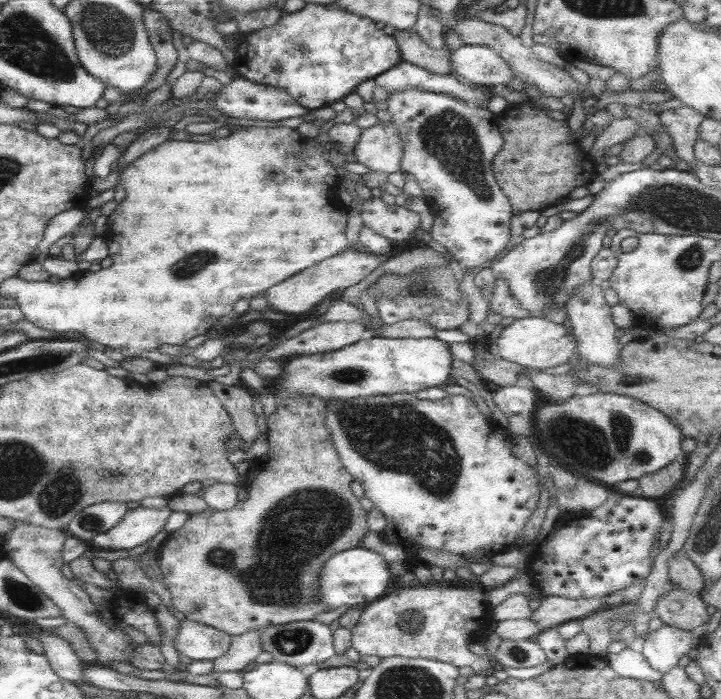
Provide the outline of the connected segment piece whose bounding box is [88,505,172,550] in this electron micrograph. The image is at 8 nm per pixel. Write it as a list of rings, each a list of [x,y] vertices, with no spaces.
[[[167,505],[159,508],[138,506],[129,509],[115,527],[95,534],[88,543],[93,549],[129,550],[151,540],[163,529],[171,513],[172,510]]]

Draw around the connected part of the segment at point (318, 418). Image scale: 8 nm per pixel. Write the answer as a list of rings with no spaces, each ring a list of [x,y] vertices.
[[[295,396],[295,398],[287,398],[287,400],[281,398],[279,402],[276,402],[275,412],[267,416],[266,425],[267,453],[261,459],[251,462],[243,483],[247,498],[237,501],[230,509],[222,510],[223,512],[217,512],[207,507],[202,512],[189,515],[183,526],[169,533],[165,543],[162,543],[157,549],[156,564],[160,570],[160,580],[170,592],[173,608],[176,609],[179,617],[182,620],[203,623],[205,626],[220,630],[232,637],[249,630],[258,630],[288,622],[313,621],[317,614],[323,614],[326,608],[318,603],[318,578],[323,564],[332,554],[357,547],[360,540],[369,532],[366,513],[360,507],[357,497],[349,489],[352,478],[341,467],[337,453],[331,445],[329,431],[325,426],[324,402],[313,397],[299,398],[299,396]]]

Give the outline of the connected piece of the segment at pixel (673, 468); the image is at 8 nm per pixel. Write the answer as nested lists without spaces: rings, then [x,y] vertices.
[[[673,461],[661,470],[639,477],[637,482],[641,490],[641,497],[652,499],[671,494],[683,478],[683,473],[684,470],[679,466],[679,462]]]

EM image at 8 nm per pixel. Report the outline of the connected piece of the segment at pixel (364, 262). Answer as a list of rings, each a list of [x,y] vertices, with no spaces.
[[[347,248],[342,253],[334,254],[329,258],[324,258],[321,262],[308,266],[307,270],[300,270],[291,278],[286,278],[283,282],[271,286],[262,294],[267,299],[269,309],[277,312],[289,312],[289,314],[301,314],[301,312],[307,312],[309,308],[313,308],[315,304],[321,302],[325,296],[329,296],[335,290],[357,284],[359,280],[363,280],[369,272],[387,259],[388,257],[385,255]]]

